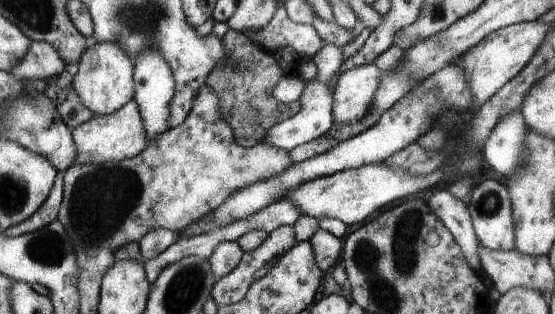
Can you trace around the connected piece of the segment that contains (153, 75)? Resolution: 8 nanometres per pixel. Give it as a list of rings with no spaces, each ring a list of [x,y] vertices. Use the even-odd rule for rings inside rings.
[[[144,50],[140,58],[134,64],[134,100],[140,104],[140,116],[144,120],[144,130],[148,132],[148,142],[152,142],[156,136],[164,134],[168,130],[168,114],[170,114],[170,100],[174,96],[174,80],[172,70],[166,66],[162,54],[158,50]]]

